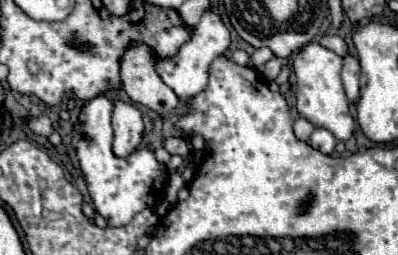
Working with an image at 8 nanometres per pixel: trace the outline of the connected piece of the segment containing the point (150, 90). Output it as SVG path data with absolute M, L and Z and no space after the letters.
M131 42L121 58L121 82L133 102L143 104L157 114L169 114L181 102L153 70L153 64L153 50L145 42Z

